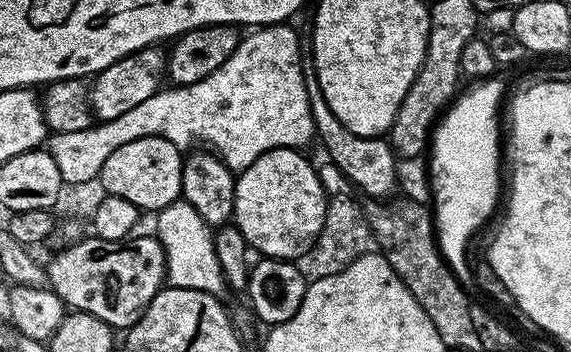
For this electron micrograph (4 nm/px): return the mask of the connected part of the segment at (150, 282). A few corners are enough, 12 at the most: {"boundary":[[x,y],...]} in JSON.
{"boundary":[[89,236],[46,263],[72,311],[126,331],[167,282],[158,237]]}

